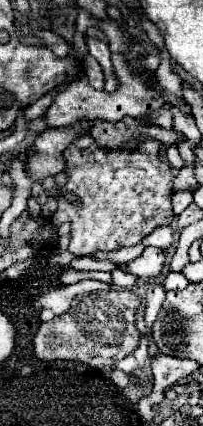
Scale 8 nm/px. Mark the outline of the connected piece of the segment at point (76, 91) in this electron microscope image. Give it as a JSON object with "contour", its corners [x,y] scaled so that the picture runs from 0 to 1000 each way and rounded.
{"contour":[[[547,129],[547,138],[557,138],[557,157],[567,157],[567,171],[576,171],[576,185],[586,185],[586,209],[557,214],[557,218],[478,214],[429,195],[429,181],[360,190],[350,200],[281,214],[241,256],[222,261],[212,279],[241,298],[320,298],[330,289],[369,289],[389,279],[507,279],[507,284],[537,284],[537,289],[576,289],[626,270],[695,279],[714,265],[793,256],[813,246],[793,218],[764,214],[754,204],[734,204],[704,181],[655,176],[596,129]]]}

